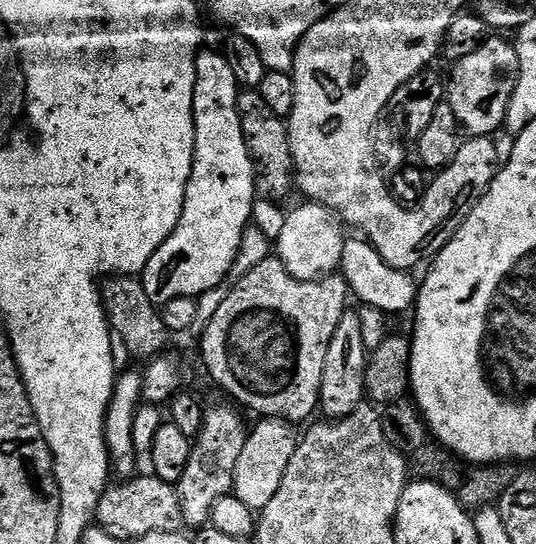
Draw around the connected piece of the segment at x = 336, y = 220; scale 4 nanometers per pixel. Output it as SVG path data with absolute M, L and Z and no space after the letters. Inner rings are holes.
M316 203L304 204L286 216L283 235L275 238L275 253L293 277L300 281L321 282L340 270L347 233L344 233L346 230L341 218L333 210Z

